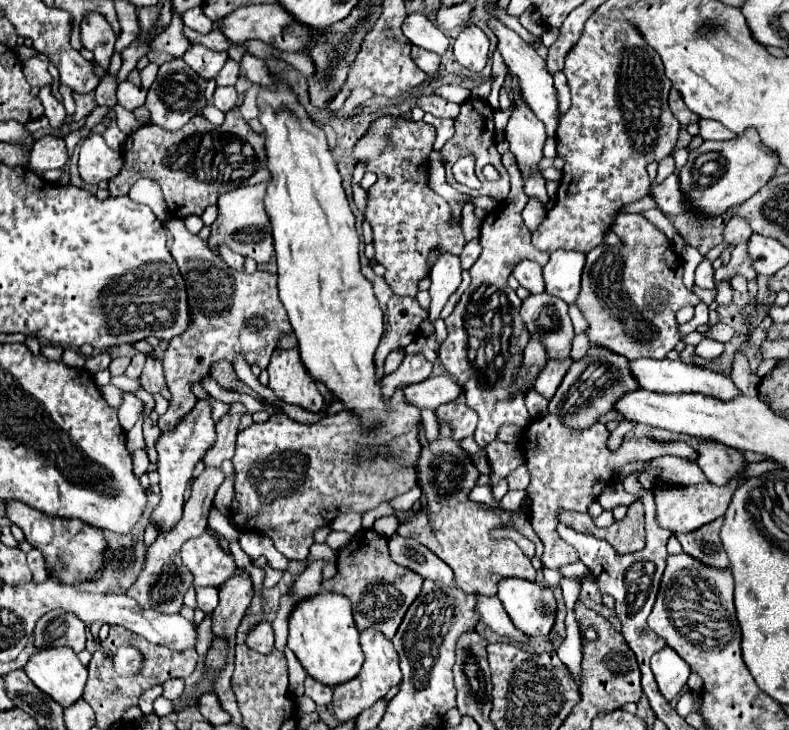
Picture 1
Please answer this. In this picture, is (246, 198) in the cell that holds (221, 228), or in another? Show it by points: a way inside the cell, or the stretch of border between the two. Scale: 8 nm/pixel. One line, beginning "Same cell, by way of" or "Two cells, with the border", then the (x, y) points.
Same cell, by way of (238, 216)

